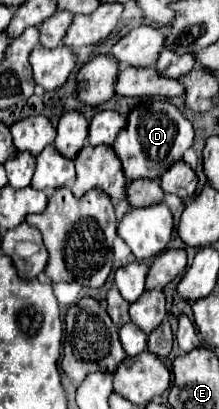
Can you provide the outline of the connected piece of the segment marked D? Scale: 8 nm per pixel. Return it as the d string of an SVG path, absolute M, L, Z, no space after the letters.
M147 101L129 113L127 127L115 139L115 153L123 163L123 173L129 181L161 177L171 163L179 161L193 145L193 127L181 115L181 111L167 101Z

